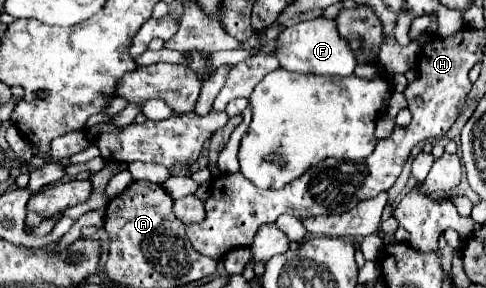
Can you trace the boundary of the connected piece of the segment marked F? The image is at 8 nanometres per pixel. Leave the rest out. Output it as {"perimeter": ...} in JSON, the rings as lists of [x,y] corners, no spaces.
{"perimeter":[[[316,17],[310,21],[300,21],[292,27],[286,27],[276,41],[270,41],[264,45],[264,49],[258,49],[256,53],[276,53],[280,67],[296,73],[316,73],[316,75],[336,75],[336,77],[348,77],[354,73],[356,57],[352,55],[350,45],[340,37],[336,23],[332,19]]]}

